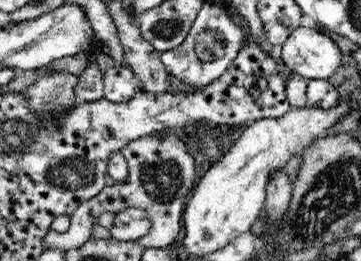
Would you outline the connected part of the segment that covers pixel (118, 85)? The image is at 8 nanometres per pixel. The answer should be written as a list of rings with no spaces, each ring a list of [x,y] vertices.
[[[117,64],[104,71],[104,98],[111,102],[129,102],[142,91],[141,81],[129,67]]]

